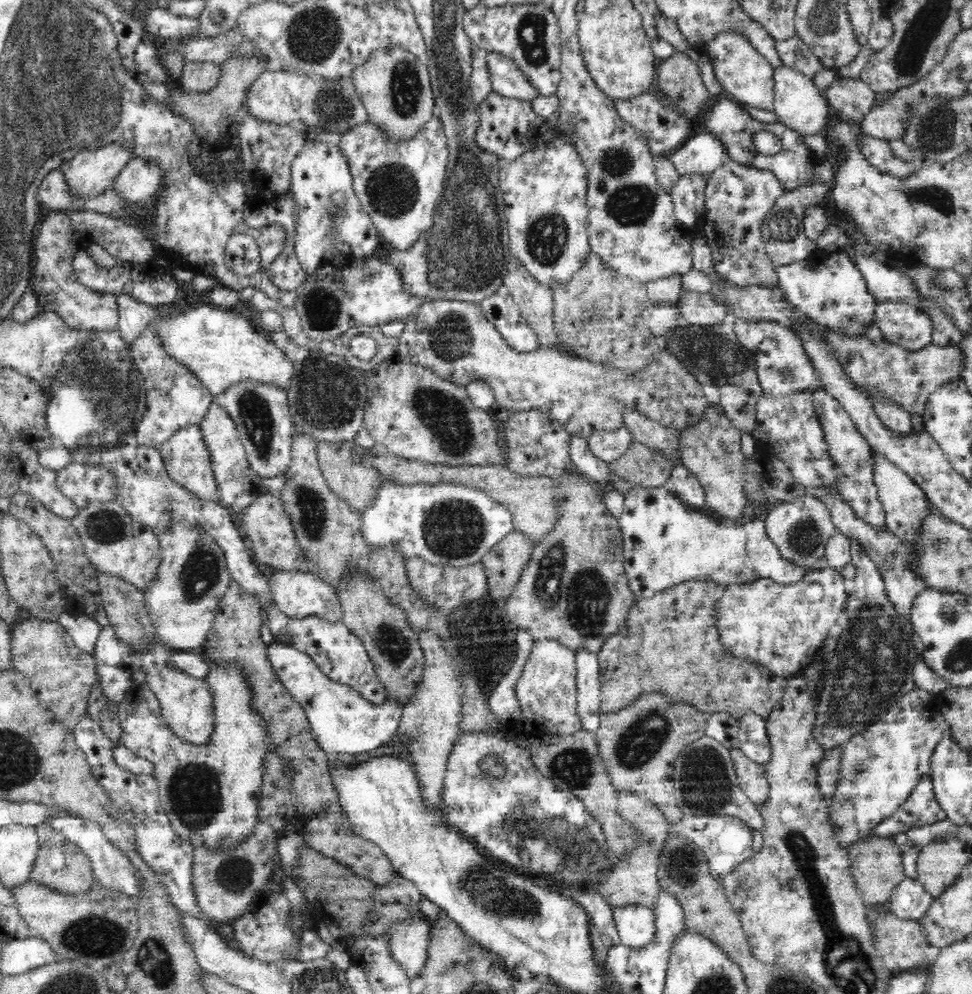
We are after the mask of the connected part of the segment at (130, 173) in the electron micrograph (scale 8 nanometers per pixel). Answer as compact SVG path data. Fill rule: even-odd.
M135 157L114 178L112 189L122 199L136 204L152 201L164 182L164 171L158 163Z

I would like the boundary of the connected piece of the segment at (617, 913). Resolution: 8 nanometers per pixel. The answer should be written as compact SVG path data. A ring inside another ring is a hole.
M641 905L623 908L613 907L614 923L621 940L621 946L646 948L656 936L655 913Z

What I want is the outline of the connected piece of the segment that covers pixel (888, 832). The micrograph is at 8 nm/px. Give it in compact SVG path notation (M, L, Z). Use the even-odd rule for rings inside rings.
M922 775L920 782L912 789L910 796L892 816L881 820L872 835L893 837L912 828L921 828L947 818L935 797L931 775Z

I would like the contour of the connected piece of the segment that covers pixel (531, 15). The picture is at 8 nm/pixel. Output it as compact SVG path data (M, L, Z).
M548 1L492 9L479 5L464 14L463 25L474 45L510 57L540 95L557 94L559 82L562 80L559 70L561 32L558 18L553 14Z

